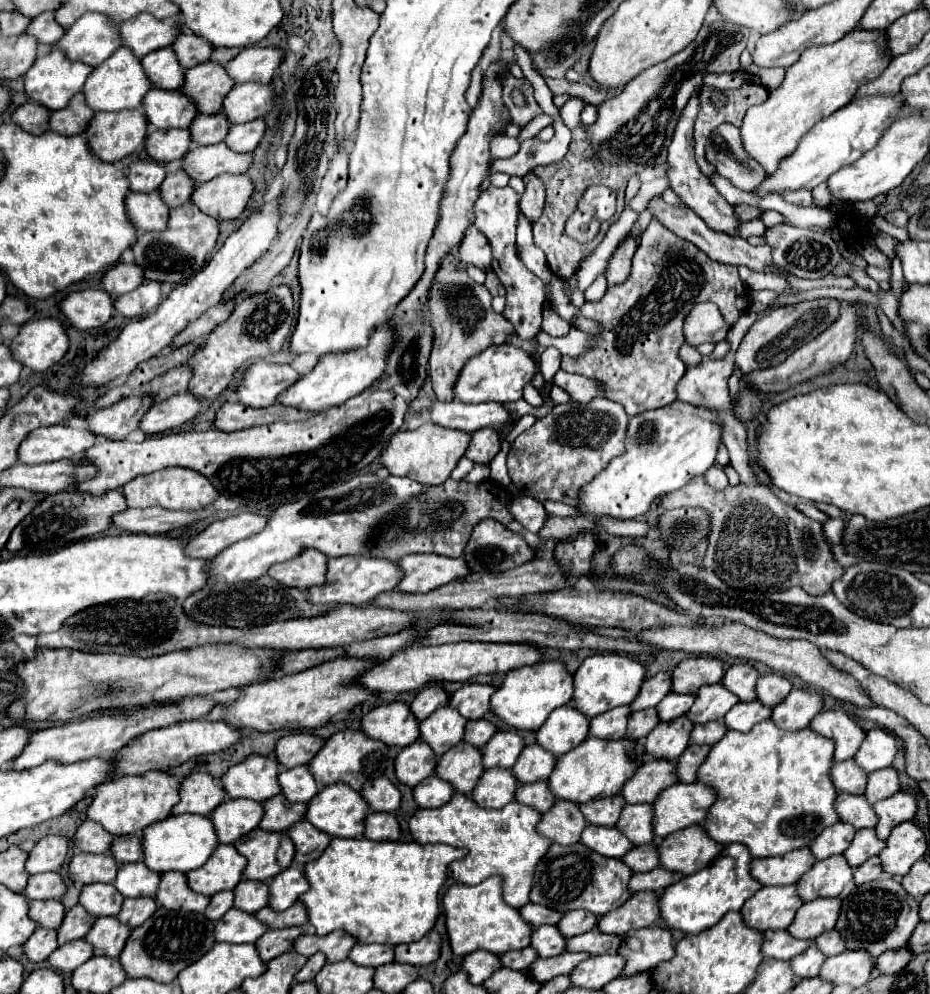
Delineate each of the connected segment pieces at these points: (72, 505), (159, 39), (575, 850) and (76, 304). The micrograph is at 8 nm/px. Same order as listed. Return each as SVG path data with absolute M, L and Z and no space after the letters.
M111 490L103 496L89 496L89 494L75 494L75 492L59 492L47 496L39 506L31 510L29 516L25 516L15 530L11 532L7 540L7 550L9 552L29 552L29 554L45 554L45 552L55 552L71 542L91 538L105 528L111 526L111 516L117 512L123 512L127 508L125 498L121 490Z
M139 14L127 22L119 24L119 32L123 38L123 46L133 48L137 58L147 56L149 52L169 46L179 34L183 34L183 28L175 26L173 22L151 18L151 14Z
M581 842L571 846L553 844L547 856L539 862L535 872L535 884L531 890L531 902L549 906L559 912L569 910L589 910L593 914L607 914L621 904L625 904L631 896L629 878L633 876L631 868L615 858L603 858L593 850L587 850Z
M87 288L81 292L71 292L61 302L61 312L67 316L69 324L79 330L91 330L103 326L113 314L113 298L101 288Z

